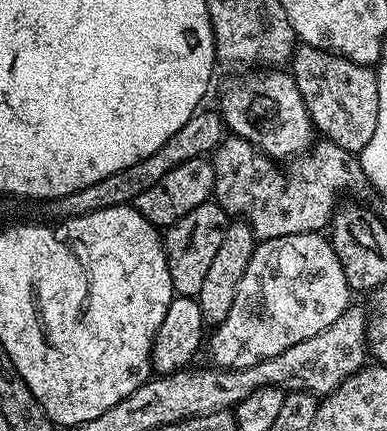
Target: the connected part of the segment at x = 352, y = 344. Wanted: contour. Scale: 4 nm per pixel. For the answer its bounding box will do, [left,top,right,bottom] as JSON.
[208,305,369,411]

